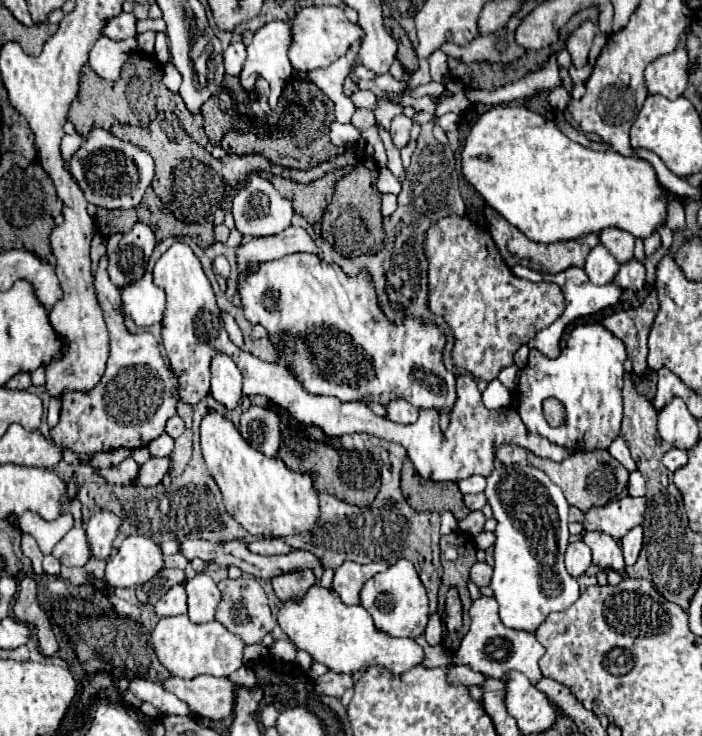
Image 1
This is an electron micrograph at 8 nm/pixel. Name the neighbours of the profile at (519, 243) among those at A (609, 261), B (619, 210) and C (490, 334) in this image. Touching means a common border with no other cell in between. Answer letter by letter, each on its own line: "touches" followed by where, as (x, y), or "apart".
A: touches (588, 252)
B: touches (531, 238)
C: touches (497, 248)

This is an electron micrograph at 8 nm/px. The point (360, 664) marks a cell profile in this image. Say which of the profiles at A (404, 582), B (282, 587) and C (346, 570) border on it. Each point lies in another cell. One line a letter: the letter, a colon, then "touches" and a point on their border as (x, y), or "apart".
A: touches (380, 630)
B: touches (300, 596)
C: touches (341, 598)

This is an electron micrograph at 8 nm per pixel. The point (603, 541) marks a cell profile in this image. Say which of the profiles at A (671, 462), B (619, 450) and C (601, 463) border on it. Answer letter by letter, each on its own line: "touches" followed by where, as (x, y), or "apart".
A: apart
B: apart
C: apart

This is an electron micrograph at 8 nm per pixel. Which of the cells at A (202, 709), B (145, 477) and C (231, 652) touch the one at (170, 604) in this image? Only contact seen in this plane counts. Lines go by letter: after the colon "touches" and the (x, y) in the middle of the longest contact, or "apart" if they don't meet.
A: apart
B: apart
C: touches (173, 615)

